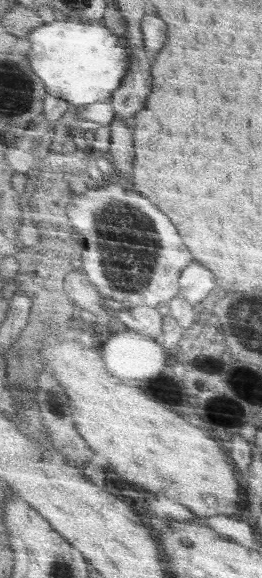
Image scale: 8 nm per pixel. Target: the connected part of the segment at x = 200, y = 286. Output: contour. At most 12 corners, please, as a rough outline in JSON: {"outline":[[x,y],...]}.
{"outline":[[194,262],[182,276],[190,304],[201,304],[218,288],[210,268]]}

